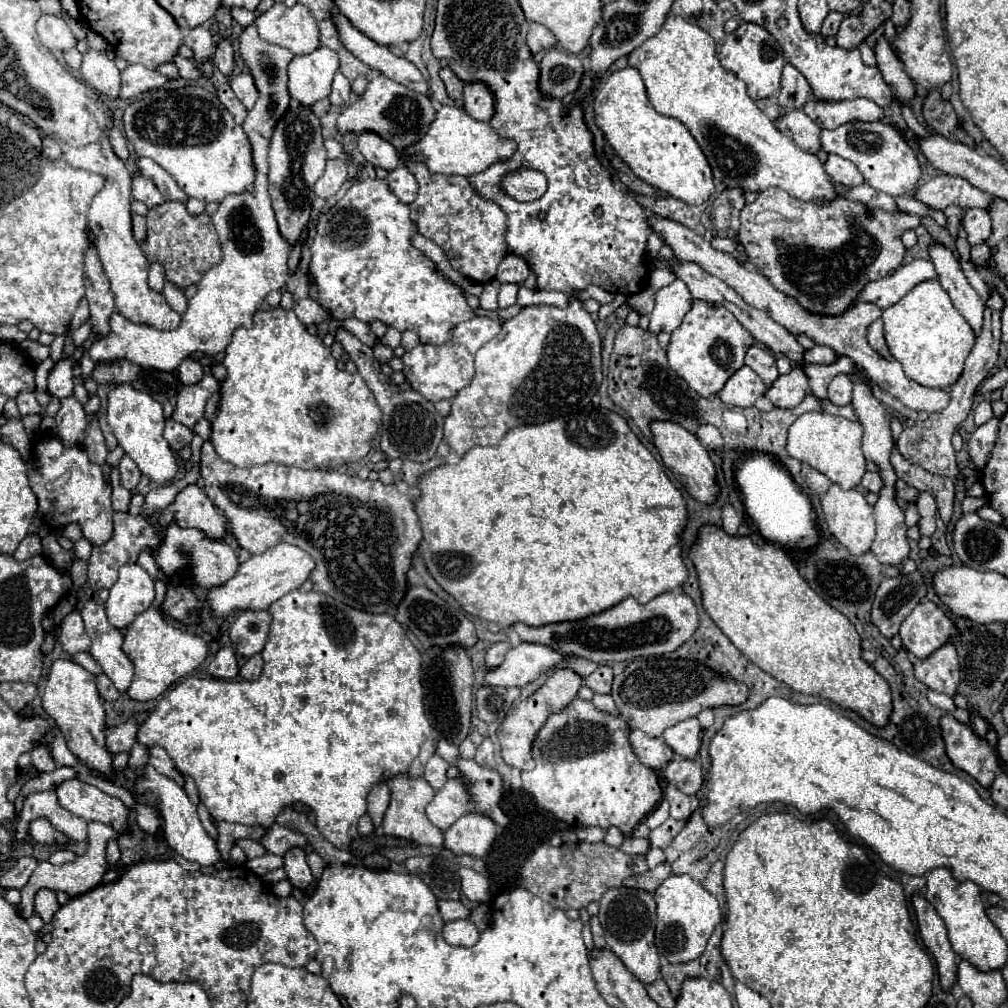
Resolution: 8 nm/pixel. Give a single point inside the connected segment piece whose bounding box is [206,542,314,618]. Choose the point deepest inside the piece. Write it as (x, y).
(261, 580)

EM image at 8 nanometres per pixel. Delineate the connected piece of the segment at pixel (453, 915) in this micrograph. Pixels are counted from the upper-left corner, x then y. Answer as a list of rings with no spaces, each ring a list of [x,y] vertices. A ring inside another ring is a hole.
[[[438,900],[438,910],[444,922],[470,916],[470,910],[462,902],[454,902],[454,900]]]

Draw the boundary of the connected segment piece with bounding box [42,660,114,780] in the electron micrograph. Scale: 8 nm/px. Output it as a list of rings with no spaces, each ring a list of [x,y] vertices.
[[[56,660],[50,668],[46,686],[44,686],[44,696],[42,696],[42,708],[44,712],[54,718],[56,726],[66,738],[68,748],[84,762],[90,770],[98,770],[104,774],[104,778],[112,780],[112,754],[106,750],[106,734],[104,734],[104,706],[102,698],[96,690],[96,676],[84,670],[80,664],[74,660]]]

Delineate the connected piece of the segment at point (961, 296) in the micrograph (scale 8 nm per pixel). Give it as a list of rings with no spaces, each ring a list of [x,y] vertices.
[[[942,244],[930,246],[930,258],[936,266],[938,280],[942,288],[950,294],[952,304],[956,310],[966,318],[966,322],[972,326],[974,334],[980,334],[982,330],[982,318],[984,318],[984,302],[974,292],[974,288],[968,284],[958,258]]]

